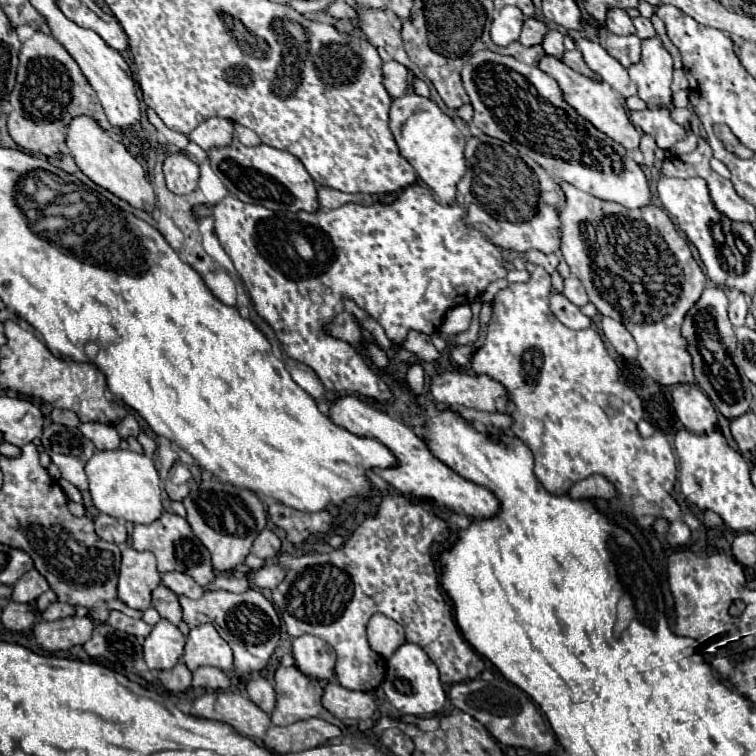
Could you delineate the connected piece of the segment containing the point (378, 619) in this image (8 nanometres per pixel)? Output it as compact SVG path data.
M374 614L368 622L368 642L376 654L390 658L394 650L406 642L404 628L384 614Z

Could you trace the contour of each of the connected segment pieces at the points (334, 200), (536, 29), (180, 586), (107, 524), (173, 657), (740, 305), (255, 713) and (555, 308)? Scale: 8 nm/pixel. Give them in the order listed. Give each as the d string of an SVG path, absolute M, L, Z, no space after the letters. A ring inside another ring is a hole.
M320 188L318 190L318 202L322 208L338 208L344 206L348 202L358 202L358 204L372 204L372 196L370 194L344 194L340 190L334 188Z
M528 18L522 26L522 34L520 34L520 44L524 46L534 46L534 44L542 44L544 36L546 36L548 28L544 26L544 22L536 20L536 18Z
M166 572L162 574L162 584L168 586L176 594L184 594L188 598L200 598L204 594L202 586L198 586L188 574L182 572Z
M98 514L94 518L94 526L96 526L96 534L102 540L108 540L108 542L114 542L114 544L126 542L126 528L116 518L112 518L108 514Z
M160 620L144 642L144 660L150 670L170 670L180 660L182 650L182 632L174 624Z
M740 296L740 298L736 298L734 302L730 302L728 314L730 314L730 322L732 322L734 326L744 326L744 318L746 318L746 314L748 314L748 304L746 304L746 300Z
M210 692L196 698L190 710L192 716L218 720L234 726L238 734L248 738L262 738L270 728L270 718L248 698L234 692Z
M552 294L550 296L550 310L564 326L568 326L572 330L582 330L582 328L590 328L592 326L592 320L588 316L584 316L580 312L580 308L574 306L562 294Z

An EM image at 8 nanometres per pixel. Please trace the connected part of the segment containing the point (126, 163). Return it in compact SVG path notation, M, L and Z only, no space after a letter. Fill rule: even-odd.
M78 116L70 122L68 126L68 136L66 136L66 146L72 154L72 158L76 160L78 168L98 186L106 188L108 192L112 192L114 196L118 196L120 200L128 202L130 206L144 210L144 212L152 212L156 208L156 196L154 196L154 188L150 186L150 182L146 180L146 172L140 166L140 162L126 150L126 146L120 140L114 140L116 136L112 132L104 132L100 130L100 126L88 118L88 116Z

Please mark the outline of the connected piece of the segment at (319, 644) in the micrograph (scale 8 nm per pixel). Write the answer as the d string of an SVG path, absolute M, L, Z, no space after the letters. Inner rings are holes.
M304 634L292 640L292 654L296 666L302 674L318 680L332 680L334 678L334 662L336 654L334 648L312 634Z

